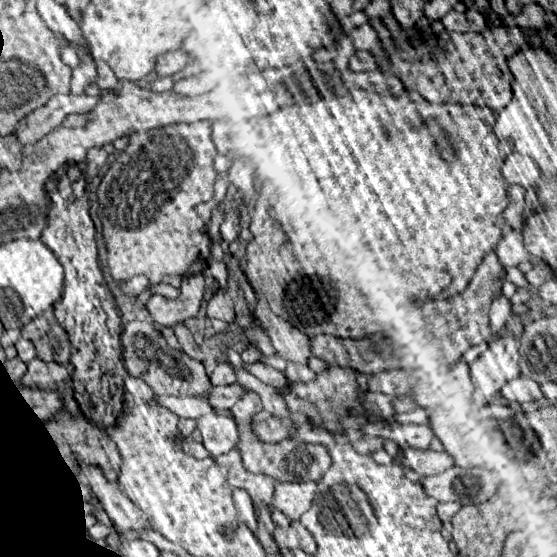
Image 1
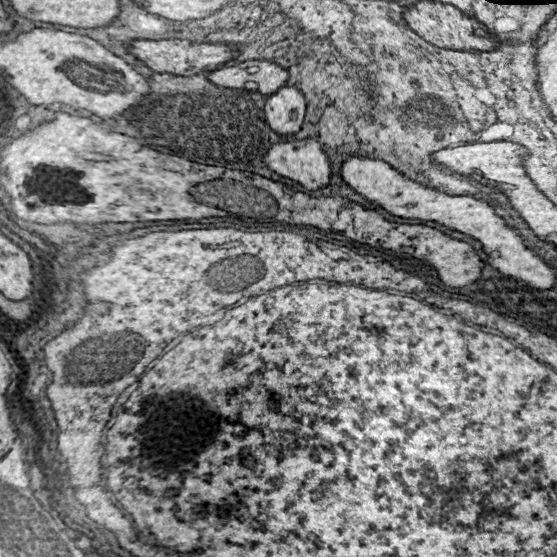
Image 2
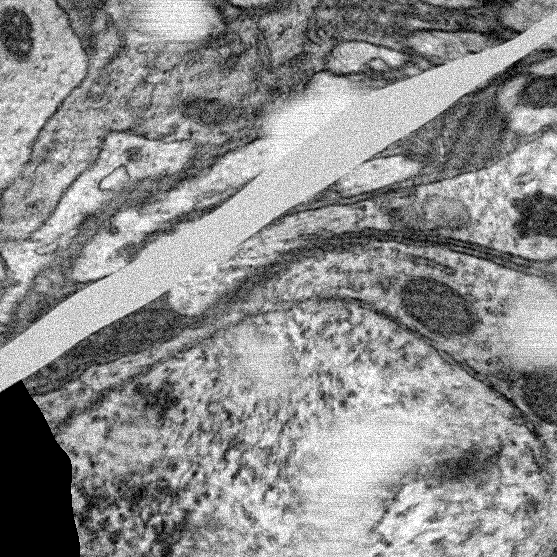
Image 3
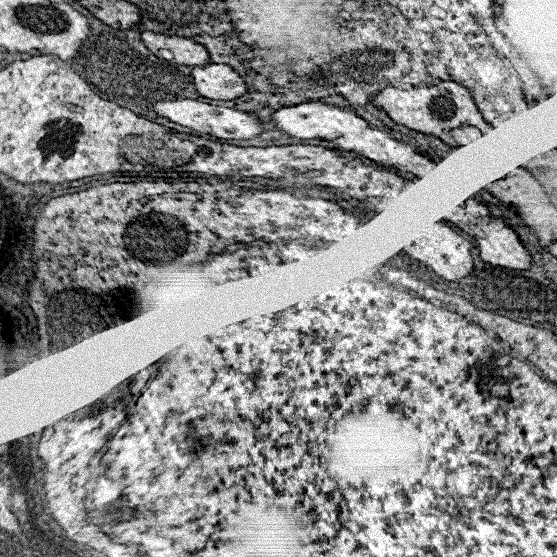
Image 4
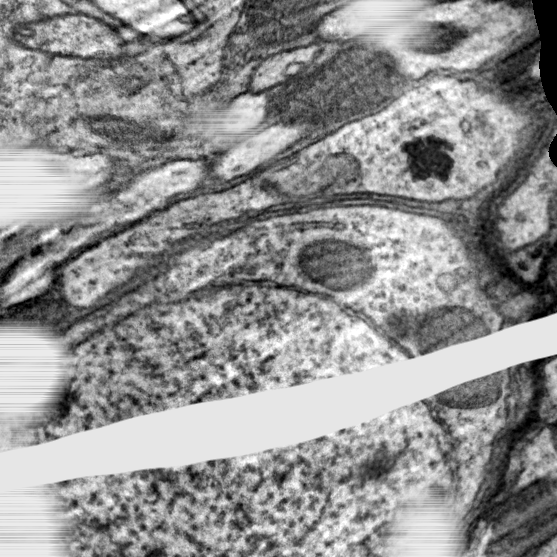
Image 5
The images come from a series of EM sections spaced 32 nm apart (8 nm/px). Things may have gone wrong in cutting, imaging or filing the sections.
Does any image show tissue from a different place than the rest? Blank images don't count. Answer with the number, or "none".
1

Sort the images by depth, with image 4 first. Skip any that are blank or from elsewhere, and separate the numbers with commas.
4, 5, 3, 2

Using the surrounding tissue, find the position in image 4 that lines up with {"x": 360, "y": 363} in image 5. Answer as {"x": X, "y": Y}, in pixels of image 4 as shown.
{"x": 197, "y": 379}

